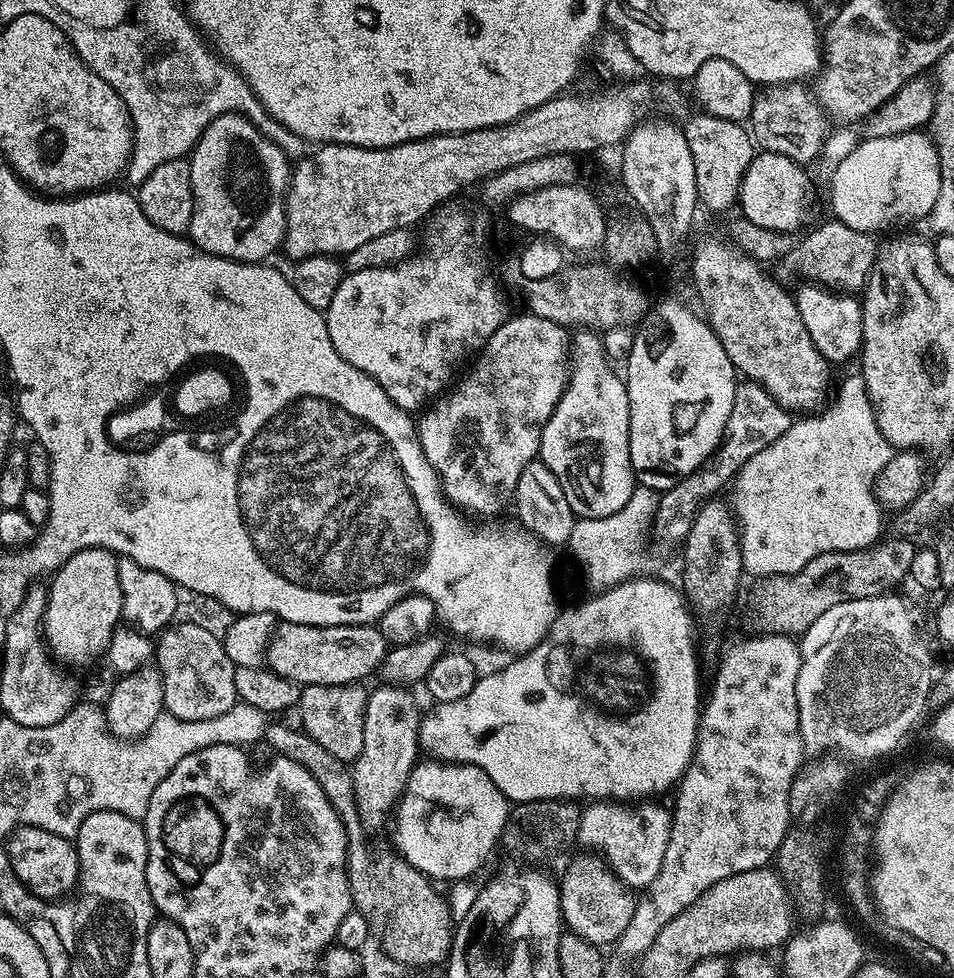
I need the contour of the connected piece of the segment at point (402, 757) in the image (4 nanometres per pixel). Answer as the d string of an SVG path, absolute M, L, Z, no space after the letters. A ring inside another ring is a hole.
M393 682L381 683L381 688L371 689L366 702L362 754L351 761L354 798L360 811L360 821L369 830L375 830L384 820L384 812L393 809L404 790L412 769L421 755L420 722L422 713L415 705L413 693L407 687Z

